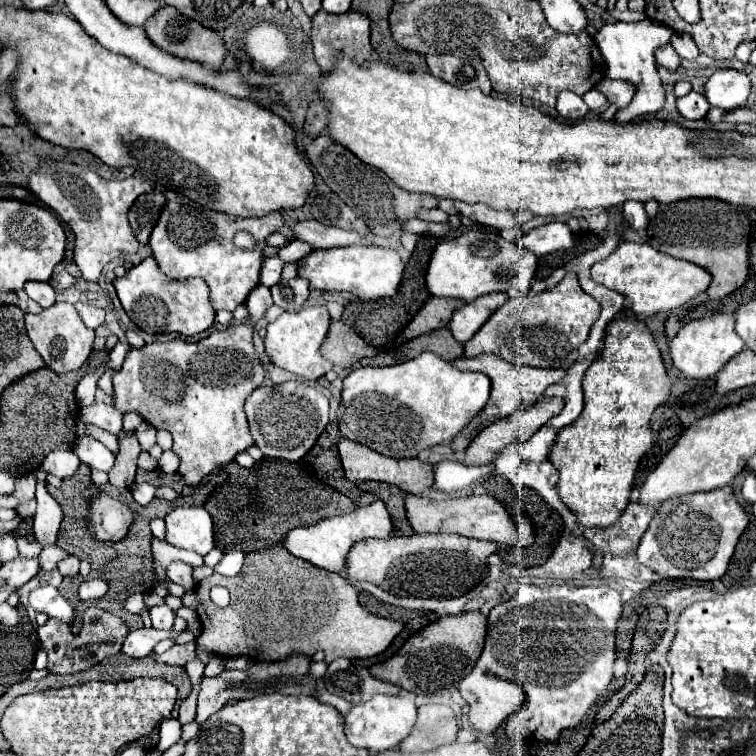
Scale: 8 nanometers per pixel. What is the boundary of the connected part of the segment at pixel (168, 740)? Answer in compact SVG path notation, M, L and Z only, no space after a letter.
M166 718L160 724L160 742L158 742L158 748L162 752L168 750L172 744L176 744L180 740L180 732L182 732L182 724L176 718Z

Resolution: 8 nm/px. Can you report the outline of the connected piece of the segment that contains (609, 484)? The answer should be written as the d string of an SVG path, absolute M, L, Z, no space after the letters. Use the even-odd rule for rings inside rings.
M622 312L616 320L612 320L612 324L608 324L604 348L600 356L592 362L592 366L586 370L582 382L584 410L580 418L560 430L548 454L548 460L558 470L558 496L574 512L580 524L590 528L608 528L612 522L618 522L620 514L628 506L640 458L649 453L654 445L654 434L650 432L652 412L668 398L670 386L672 382L664 370L660 350L650 330L644 322L638 322L632 312Z

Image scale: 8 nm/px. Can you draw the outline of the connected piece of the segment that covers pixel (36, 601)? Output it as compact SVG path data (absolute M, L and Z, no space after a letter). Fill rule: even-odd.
M42 584L36 590L32 590L30 596L28 596L28 604L36 612L46 612L48 616L64 620L64 622L70 622L74 618L74 614L76 614L76 610L50 584Z

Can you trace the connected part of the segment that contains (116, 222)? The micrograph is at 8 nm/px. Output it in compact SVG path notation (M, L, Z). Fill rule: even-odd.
M50 162L30 178L28 188L76 234L74 262L86 280L98 282L108 262L136 254L138 240L128 224L128 210L140 194L152 190L148 180L134 176L126 180L104 180L88 168L70 162Z

